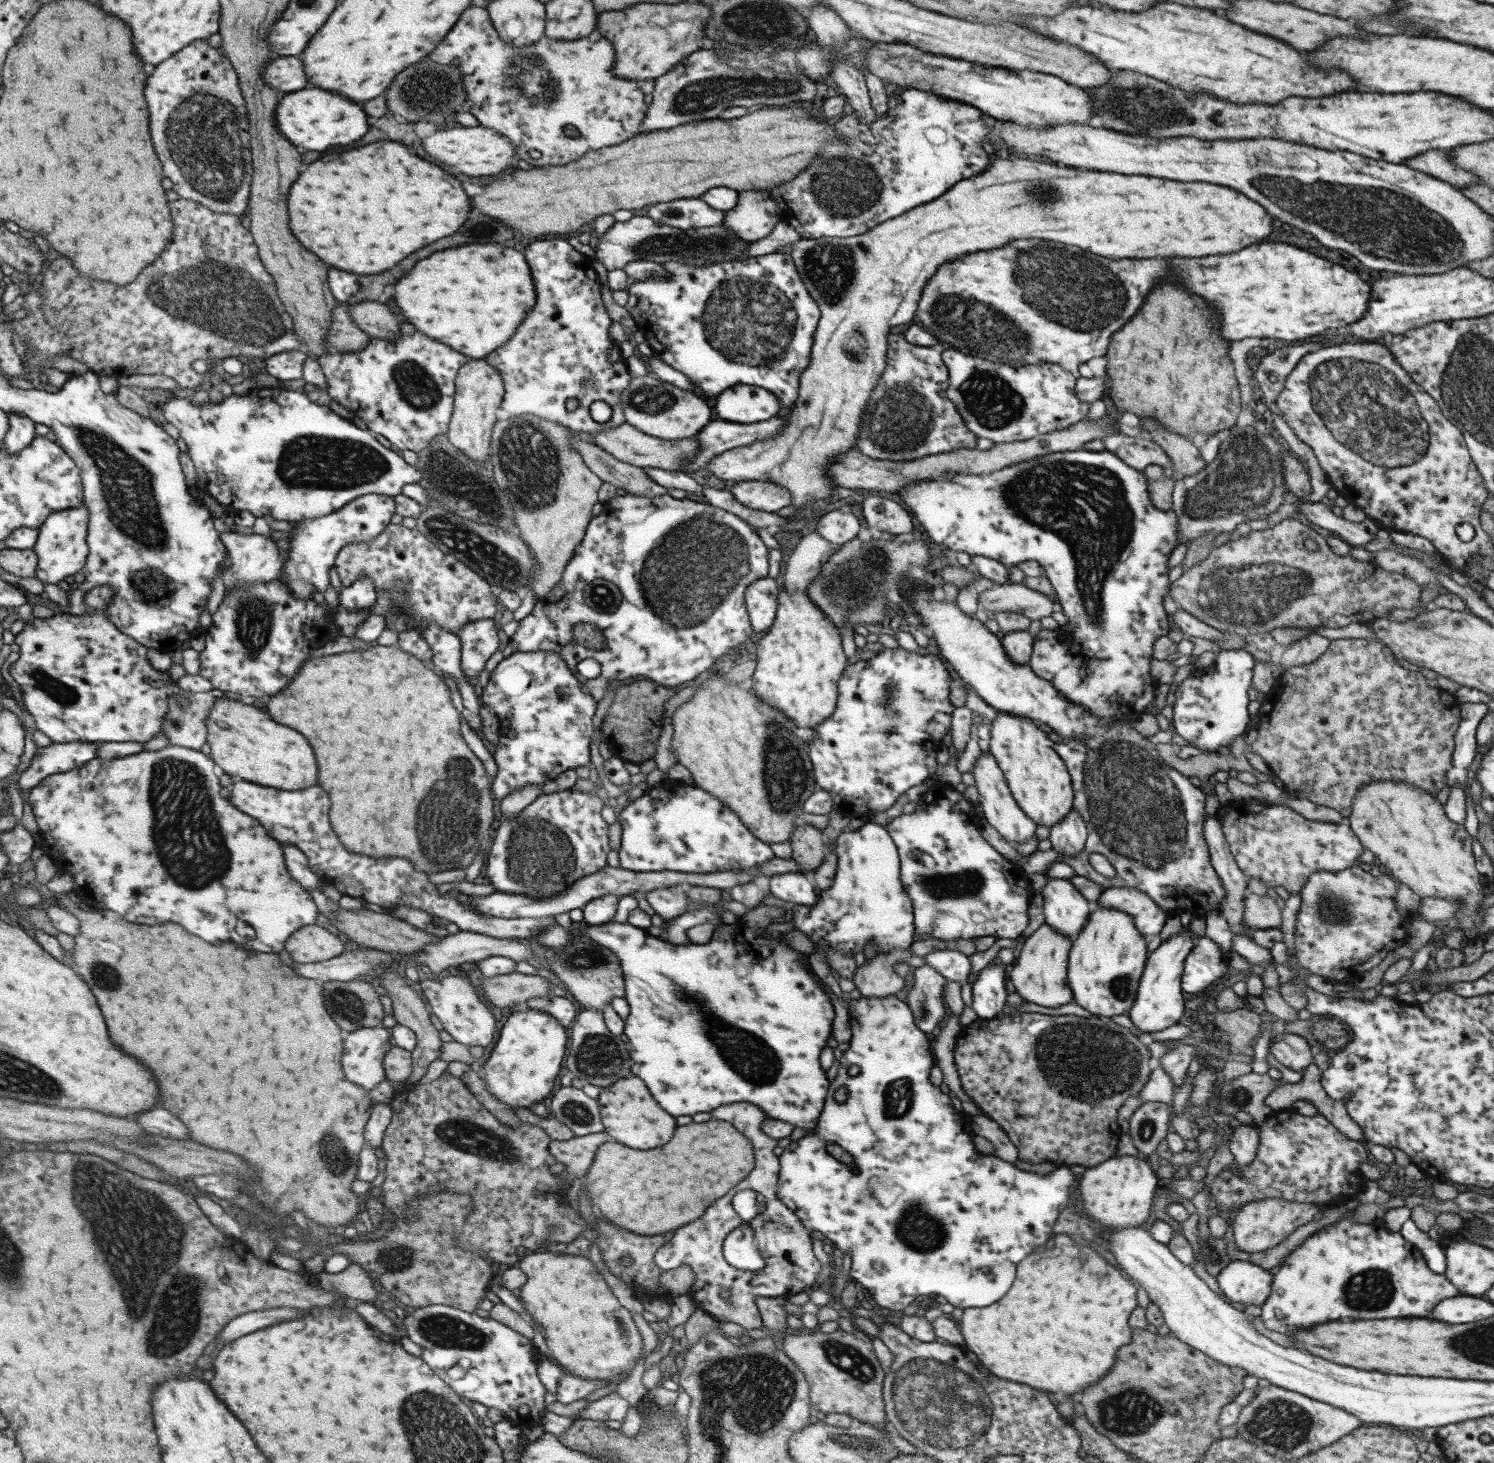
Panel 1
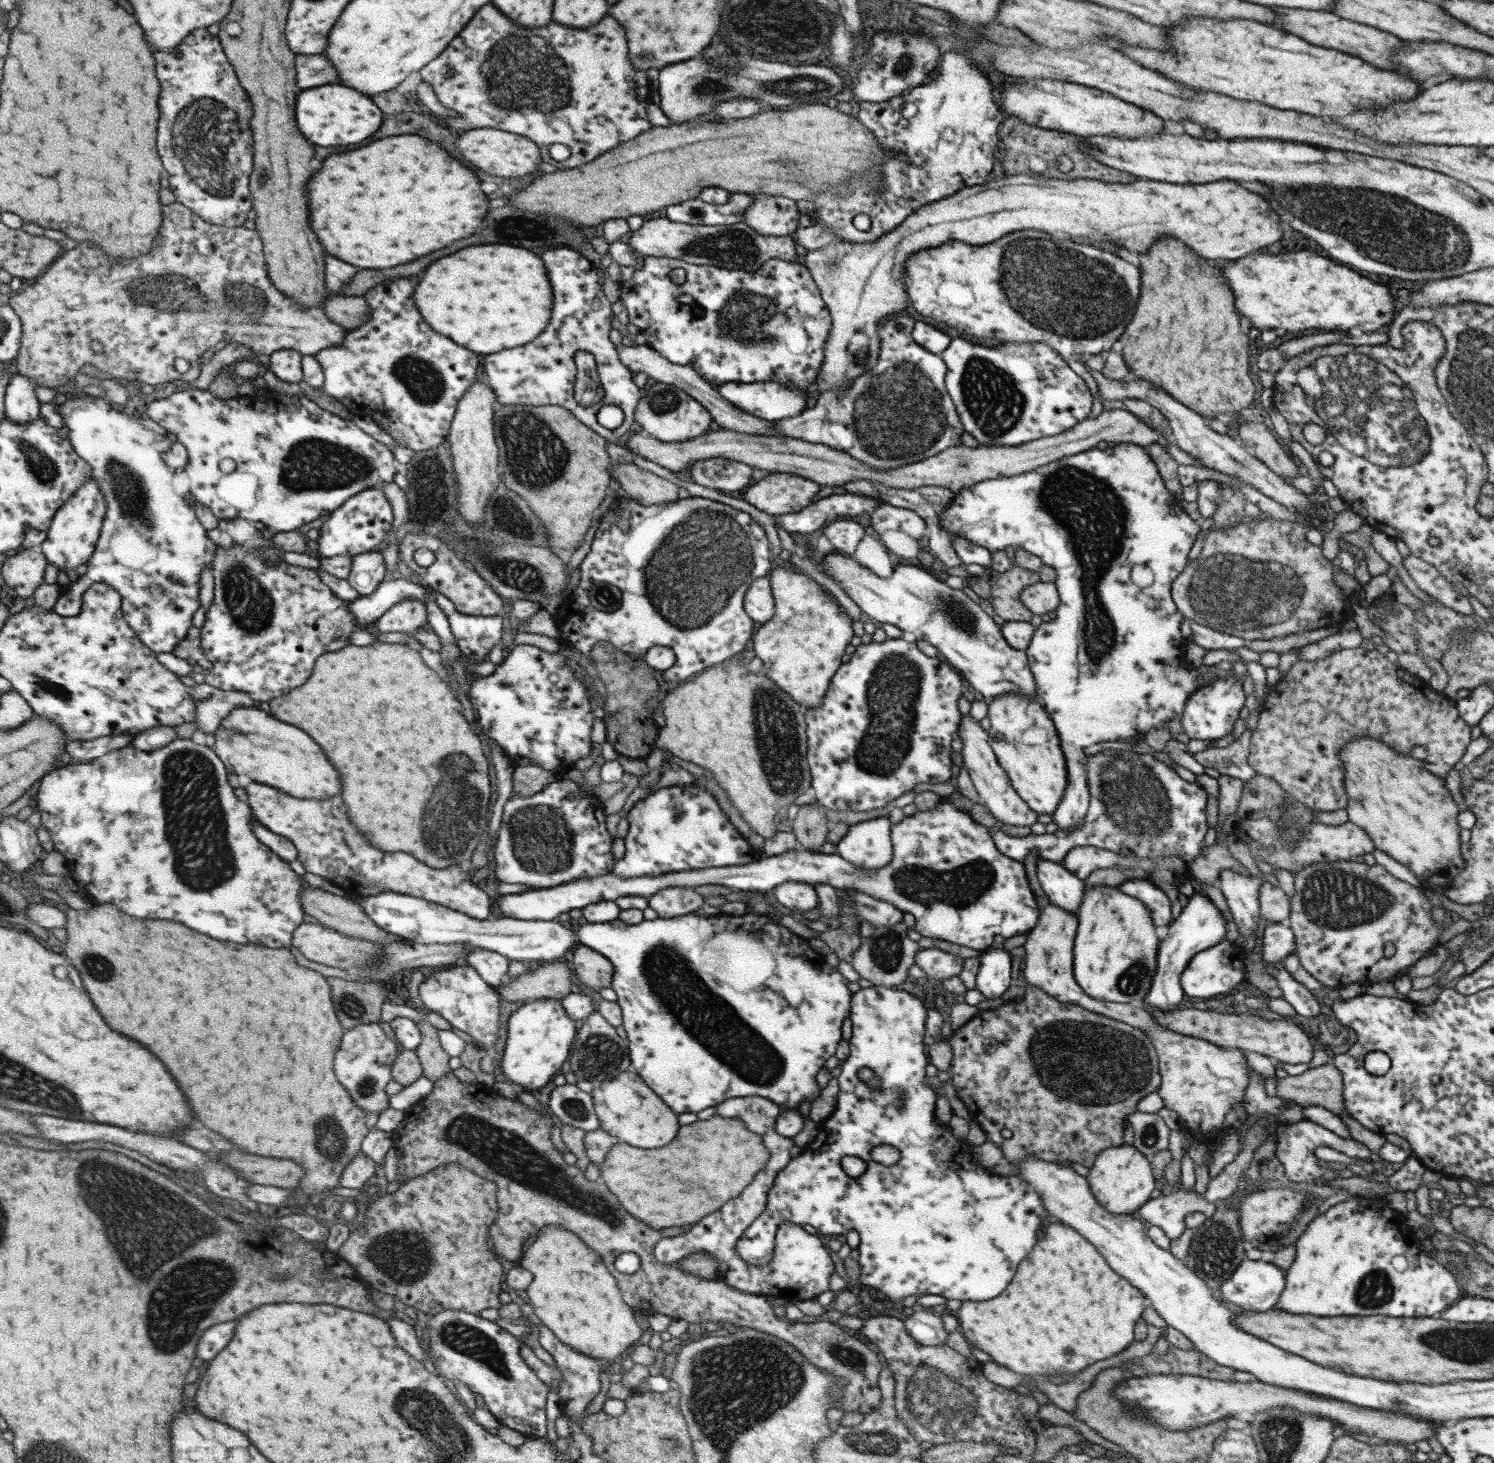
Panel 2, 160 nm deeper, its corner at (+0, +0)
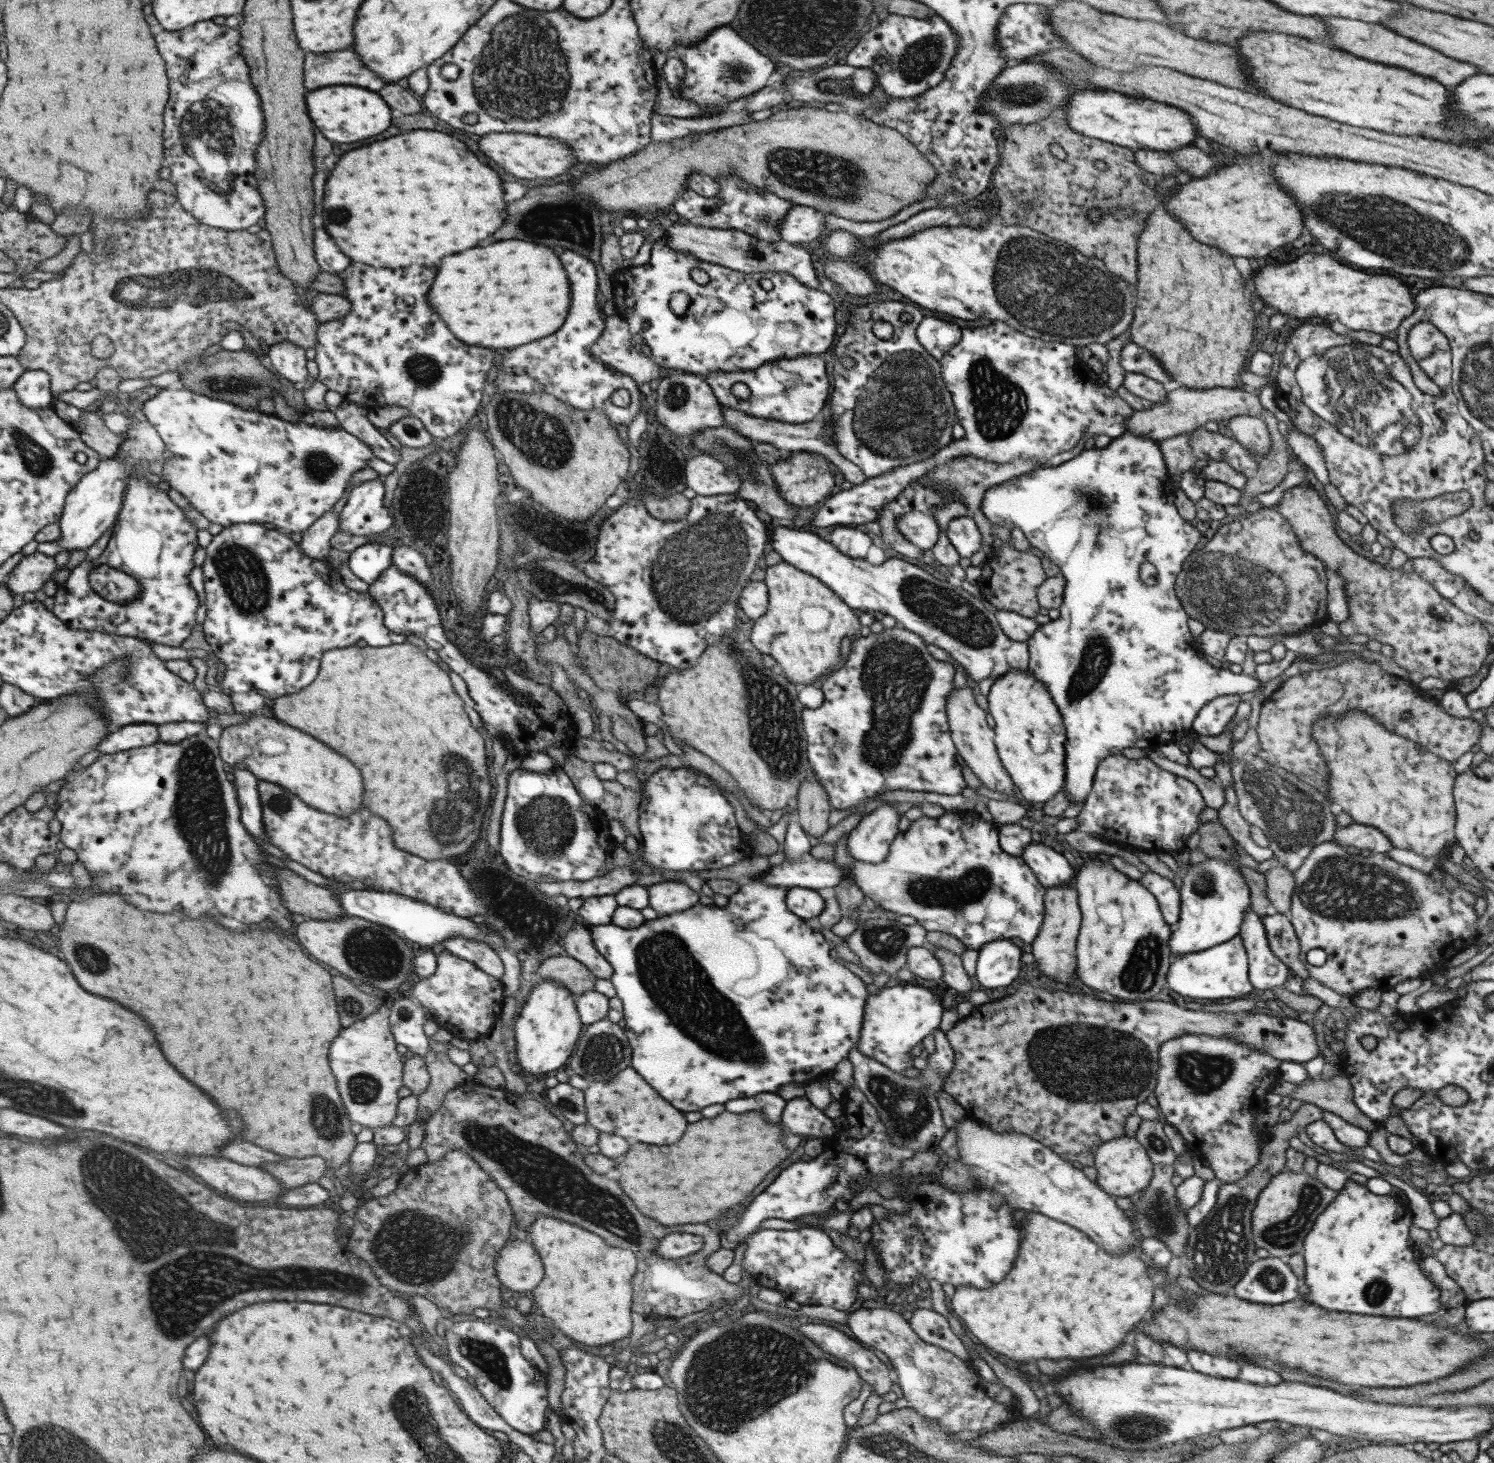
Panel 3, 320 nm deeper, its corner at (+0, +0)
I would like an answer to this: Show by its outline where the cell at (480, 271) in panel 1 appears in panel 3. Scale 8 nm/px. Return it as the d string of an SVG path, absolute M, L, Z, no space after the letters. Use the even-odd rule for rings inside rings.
M499 240L483 248L471 248L467 252L445 256L431 284L429 300L455 338L465 344L501 352L545 338L563 324L569 308L569 282L553 250L525 240Z

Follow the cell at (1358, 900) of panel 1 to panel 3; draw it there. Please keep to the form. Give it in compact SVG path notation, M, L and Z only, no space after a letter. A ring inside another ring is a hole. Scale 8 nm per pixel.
M1334 840L1320 843L1321 844L1317 844L1311 848L1307 857L1305 857L1301 861L1301 864L1292 872L1295 882L1293 892L1291 893L1290 909L1287 912L1287 917L1294 928L1294 933L1298 940L1299 960L1306 968L1308 976L1319 982L1319 984L1330 988L1337 994L1348 996L1354 996L1359 991L1365 989L1388 991L1389 989L1393 989L1393 986L1402 980L1422 978L1434 973L1442 973L1446 968L1445 963L1453 954L1457 954L1460 950L1475 944L1476 924L1478 921L1478 916L1473 909L1473 904L1475 904L1475 900L1478 897L1478 893L1475 890L1462 885L1459 880L1448 874L1445 874L1445 877L1441 878L1441 880L1435 881L1431 879L1429 873L1424 874L1409 866L1399 864L1389 856L1385 856L1385 853L1372 853L1371 856L1360 856L1349 854L1346 848L1335 844L1336 842ZM1311 948L1321 948L1321 950L1324 950L1326 959L1322 965L1313 966L1305 961L1305 953L1311 950Z

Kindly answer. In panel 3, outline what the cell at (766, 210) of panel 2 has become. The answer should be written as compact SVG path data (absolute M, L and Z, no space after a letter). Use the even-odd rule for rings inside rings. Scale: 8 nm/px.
M792 205L777 227L781 241L789 244L811 242L825 230L824 213L811 207Z

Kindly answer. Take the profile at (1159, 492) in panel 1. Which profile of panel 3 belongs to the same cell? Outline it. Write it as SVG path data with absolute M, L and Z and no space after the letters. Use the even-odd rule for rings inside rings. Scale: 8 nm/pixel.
M1181 433L1158 443L1166 472L1171 480L1175 480L1184 472L1192 471L1196 466L1197 458L1191 452L1189 441L1190 436L1187 433Z

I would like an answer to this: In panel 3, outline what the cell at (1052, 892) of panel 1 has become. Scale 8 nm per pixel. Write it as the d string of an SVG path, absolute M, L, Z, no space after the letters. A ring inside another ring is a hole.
M1031 841L1023 848L1020 857L1045 889L1073 881L1074 873L1067 860L1043 843Z

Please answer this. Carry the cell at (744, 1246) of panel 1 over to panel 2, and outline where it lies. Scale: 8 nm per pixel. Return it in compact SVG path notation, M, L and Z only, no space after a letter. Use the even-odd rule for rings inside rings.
M875 986L860 988L851 995L850 1013L848 1014L851 1021L851 1036L849 1038L849 1054L847 1059L839 1063L840 1074L837 1076L837 1085L839 1092L836 1096L836 1103L831 1114L824 1119L820 1125L819 1132L816 1133L814 1139L808 1142L801 1150L797 1157L791 1158L789 1162L776 1172L775 1180L767 1192L767 1202L764 1204L763 1212L755 1217L755 1220L749 1224L744 1233L737 1239L736 1253L751 1266L764 1265L771 1258L771 1248L774 1243L774 1234L780 1222L788 1220L795 1224L809 1224L818 1232L818 1234L848 1234L853 1229L858 1232L858 1253L857 1261L859 1263L859 1277L857 1281L865 1286L869 1286L887 1296L891 1302L901 1302L907 1296L919 1296L923 1294L939 1294L943 1298L960 1301L979 1301L995 1298L999 1292L1003 1292L1003 1288L1009 1284L1015 1266L1019 1264L1019 1260L1023 1260L1023 1256L1027 1254L1027 1250L1035 1244L1035 1232L1039 1234L1041 1220L1047 1218L1048 1212L1042 1207L1039 1200L1039 1194L1035 1193L1035 1189L1029 1187L1025 1181L1015 1175L999 1177L993 1175L987 1168L977 1165L971 1158L972 1146L965 1140L957 1139L951 1135L948 1126L940 1125L934 1122L934 1107L937 1094L924 1086L922 1080L925 1076L925 1067L929 1064L926 1056L926 1047L928 1044L927 1034L925 1032L925 1019L928 1009L923 1002L917 997L903 990L894 987ZM859 1068L869 1068L873 1074L879 1078L877 1090L871 1090L873 1086L867 1088L867 1085L855 1078ZM879 1144L889 1144L893 1148L897 1148L900 1152L899 1161L894 1165L884 1166L869 1157L869 1152L874 1146ZM842 1156L856 1156L865 1162L866 1167L861 1176L850 1177L840 1165Z

